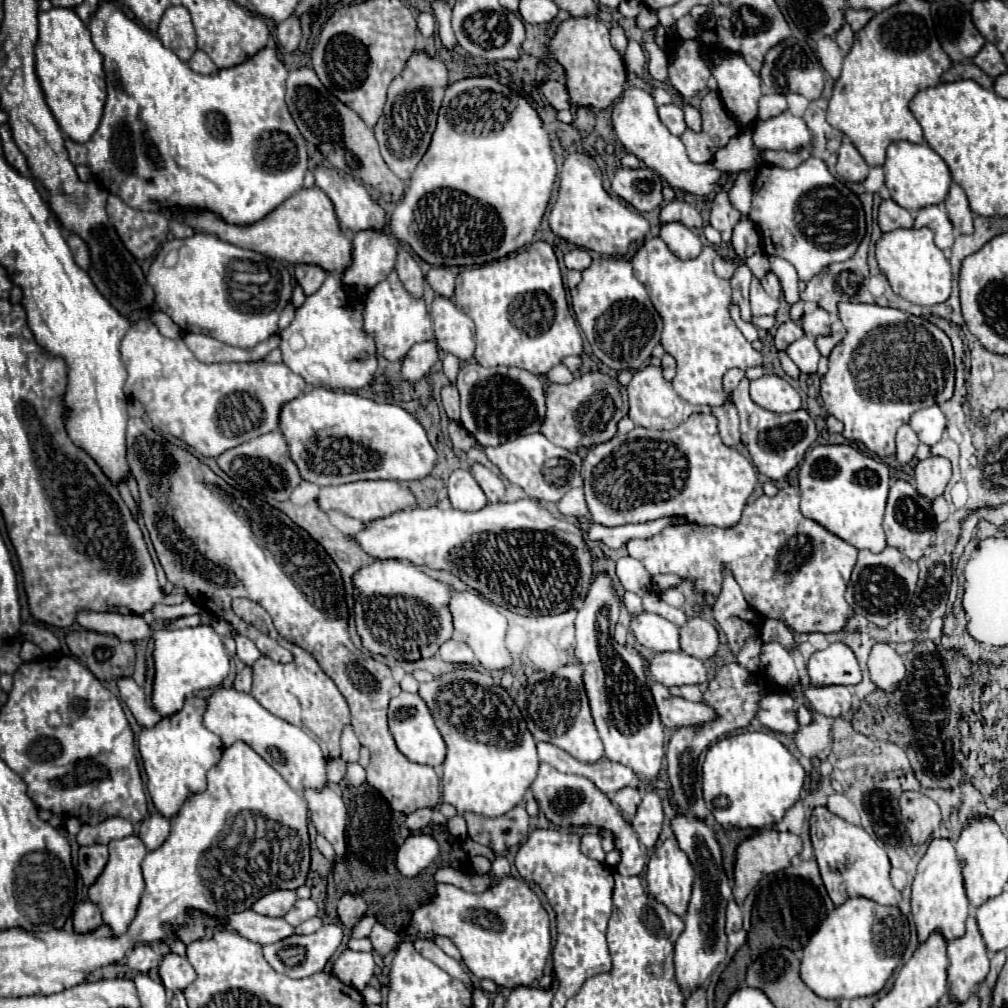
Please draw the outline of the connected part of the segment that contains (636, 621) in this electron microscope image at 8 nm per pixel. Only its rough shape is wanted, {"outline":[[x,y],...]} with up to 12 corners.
{"outline":[[658,614],[632,618],[636,642],[654,652],[678,652],[678,626]]}

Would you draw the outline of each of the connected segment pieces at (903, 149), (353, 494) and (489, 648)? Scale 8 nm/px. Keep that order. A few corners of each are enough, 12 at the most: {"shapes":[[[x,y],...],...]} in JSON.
{"shapes":[[[928,144],[888,146],[886,186],[910,212],[942,204],[952,184]],[[390,480],[324,486],[320,510],[370,522],[414,504]],[[452,590],[456,634],[486,670],[512,664],[500,606]]]}

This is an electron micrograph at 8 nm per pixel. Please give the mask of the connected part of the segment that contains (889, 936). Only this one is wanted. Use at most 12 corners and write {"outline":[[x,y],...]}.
{"outline":[[836,906],[804,946],[820,998],[884,988],[910,940],[898,906]]}

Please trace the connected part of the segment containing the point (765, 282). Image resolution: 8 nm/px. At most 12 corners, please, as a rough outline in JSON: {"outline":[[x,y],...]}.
{"outline":[[772,272],[762,278],[768,296],[780,298],[782,286]]}

